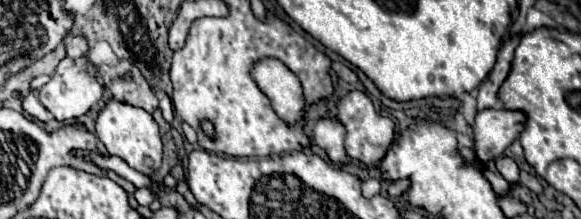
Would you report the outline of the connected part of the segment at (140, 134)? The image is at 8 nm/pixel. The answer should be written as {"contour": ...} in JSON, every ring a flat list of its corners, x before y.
{"contour":[[110,98,96,118,96,136,106,146,108,154,122,158,134,170,152,176,160,168,160,162,162,162,160,132,152,114,148,114,146,110]]}

